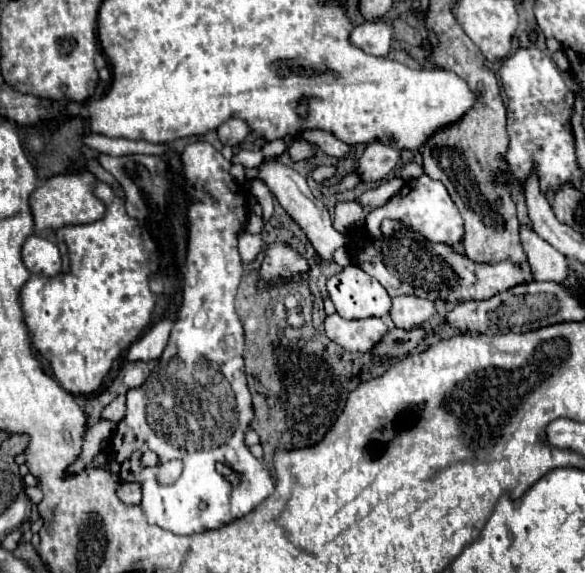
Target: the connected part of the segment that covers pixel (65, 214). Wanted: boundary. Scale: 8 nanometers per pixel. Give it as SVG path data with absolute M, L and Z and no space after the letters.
M82 171L78 175L56 175L44 181L40 187L36 187L30 195L30 211L34 217L34 233L40 237L46 237L50 231L56 231L64 225L78 225L78 223L90 223L102 217L104 203L94 197L92 185L96 177L88 171Z

